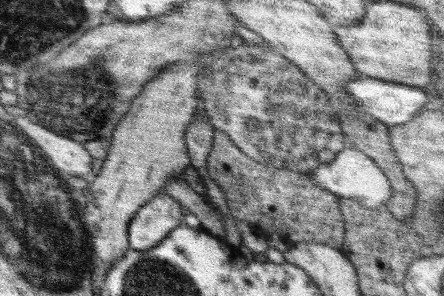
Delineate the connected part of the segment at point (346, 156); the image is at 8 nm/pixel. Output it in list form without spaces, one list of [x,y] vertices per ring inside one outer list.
[[[354,147],[342,149],[332,162],[318,166],[316,170],[311,172],[310,181],[339,197],[354,199],[361,205],[372,209],[386,204],[392,198],[390,179],[382,173],[382,169],[374,163],[374,159],[354,149]]]

